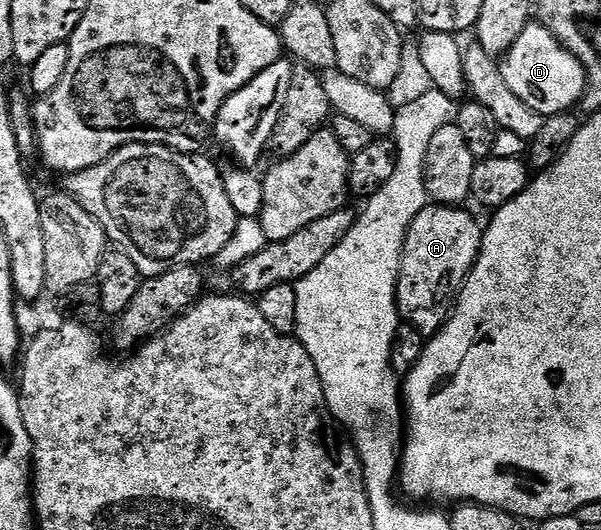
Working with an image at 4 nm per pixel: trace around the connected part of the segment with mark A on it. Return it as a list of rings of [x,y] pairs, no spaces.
[[[426,206],[411,222],[403,242],[403,254],[397,279],[397,310],[425,335],[431,338],[445,324],[447,309],[456,301],[458,292],[469,278],[469,271],[481,253],[482,225],[461,206]]]

